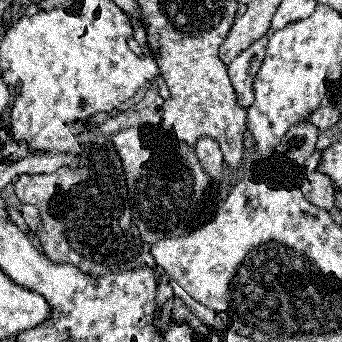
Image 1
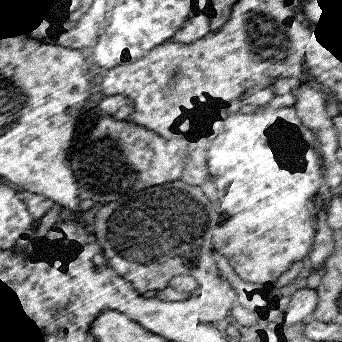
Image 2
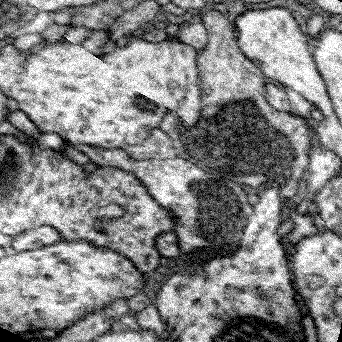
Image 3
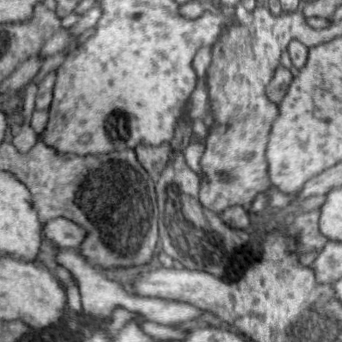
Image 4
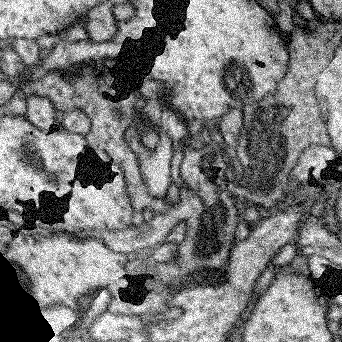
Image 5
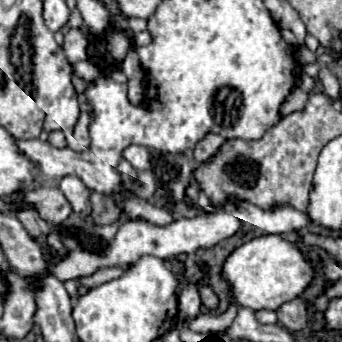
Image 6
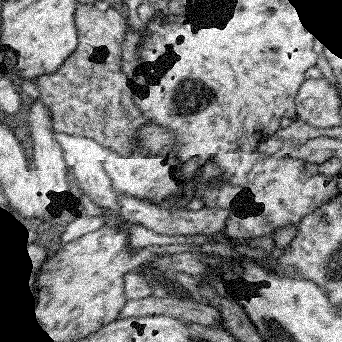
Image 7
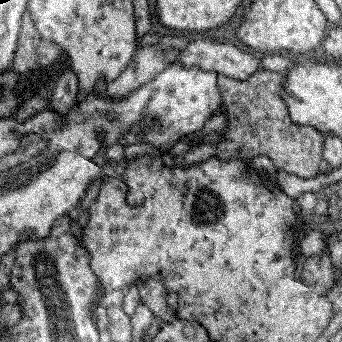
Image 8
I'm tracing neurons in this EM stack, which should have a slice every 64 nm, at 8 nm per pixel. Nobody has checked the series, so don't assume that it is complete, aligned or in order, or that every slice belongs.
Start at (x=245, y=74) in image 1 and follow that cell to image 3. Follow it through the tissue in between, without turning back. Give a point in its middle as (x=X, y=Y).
(x=39, y=238)

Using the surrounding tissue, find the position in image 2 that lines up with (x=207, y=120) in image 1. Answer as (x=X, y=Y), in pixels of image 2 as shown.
(x=154, y=92)

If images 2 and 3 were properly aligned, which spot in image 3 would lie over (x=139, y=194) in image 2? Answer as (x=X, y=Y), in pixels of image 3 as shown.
(x=218, y=173)

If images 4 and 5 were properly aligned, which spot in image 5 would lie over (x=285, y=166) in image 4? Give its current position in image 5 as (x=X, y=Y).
(x=119, y=203)

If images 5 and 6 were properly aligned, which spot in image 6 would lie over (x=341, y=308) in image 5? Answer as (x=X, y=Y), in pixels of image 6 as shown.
(x=171, y=339)

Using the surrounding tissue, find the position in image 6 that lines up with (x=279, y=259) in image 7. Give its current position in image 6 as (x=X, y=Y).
(x=37, y=135)

